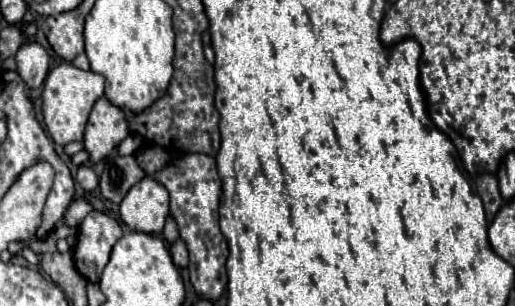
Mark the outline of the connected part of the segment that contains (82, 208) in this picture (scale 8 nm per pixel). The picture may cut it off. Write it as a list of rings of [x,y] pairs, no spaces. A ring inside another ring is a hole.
[[[83,199],[73,201],[73,203],[69,205],[67,213],[65,213],[65,223],[71,225],[71,227],[77,227],[89,211],[91,211],[91,205],[89,205],[87,201],[83,201]]]

